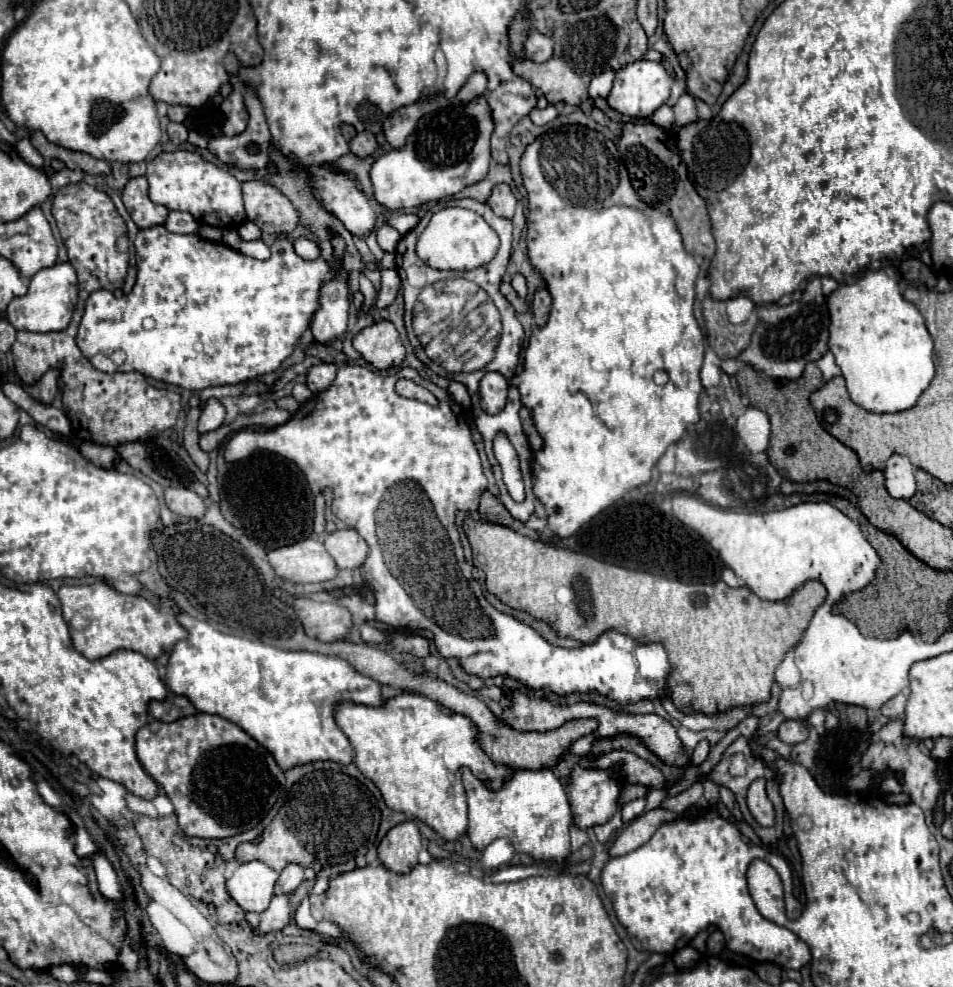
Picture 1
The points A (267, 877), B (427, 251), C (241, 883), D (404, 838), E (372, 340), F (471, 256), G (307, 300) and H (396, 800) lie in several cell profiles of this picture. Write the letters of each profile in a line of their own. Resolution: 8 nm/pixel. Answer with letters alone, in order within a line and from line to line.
A C
B F
D
E
G
H

